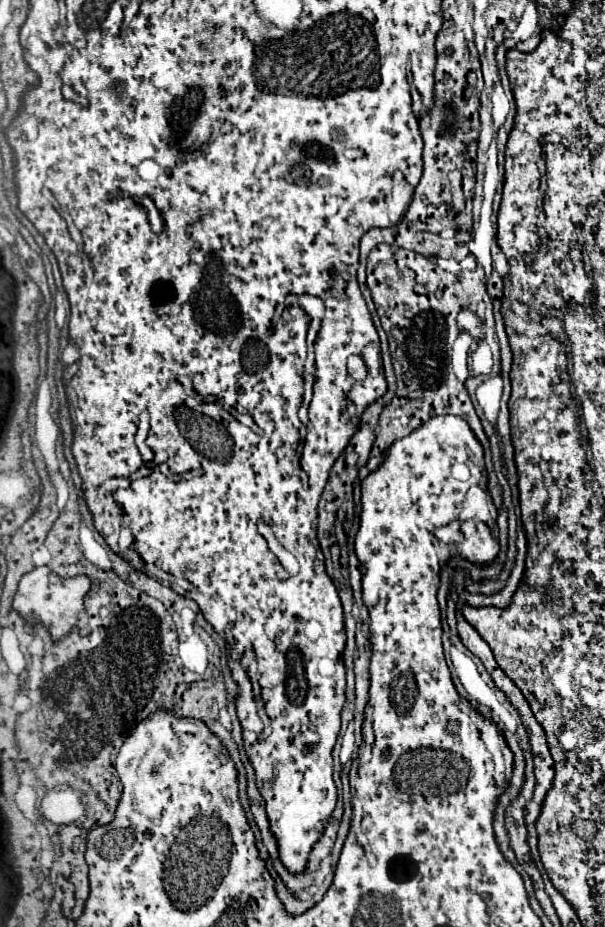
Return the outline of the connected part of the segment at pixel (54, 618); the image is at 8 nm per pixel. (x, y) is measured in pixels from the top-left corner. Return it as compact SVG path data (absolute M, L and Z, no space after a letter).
M46 566L42 568L34 568L32 572L24 574L18 590L14 594L14 602L12 608L30 622L36 622L44 628L48 628L50 638L54 642L60 642L66 634L70 634L70 630L76 626L78 622L78 614L84 612L84 596L90 590L90 580L86 576L76 576L76 578L60 578L58 574L54 574L52 570L48 570Z

